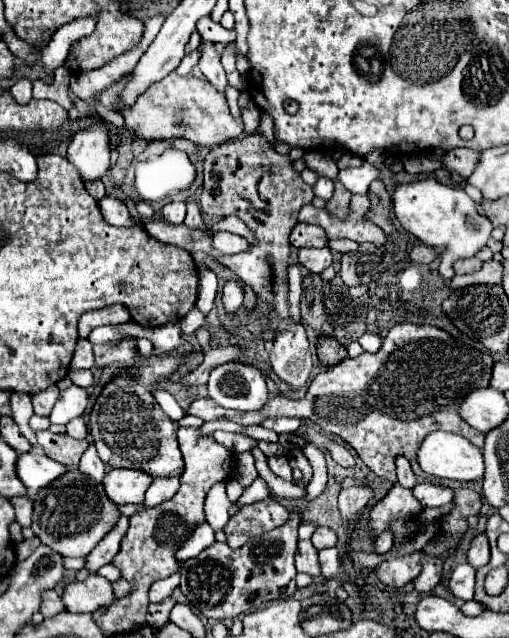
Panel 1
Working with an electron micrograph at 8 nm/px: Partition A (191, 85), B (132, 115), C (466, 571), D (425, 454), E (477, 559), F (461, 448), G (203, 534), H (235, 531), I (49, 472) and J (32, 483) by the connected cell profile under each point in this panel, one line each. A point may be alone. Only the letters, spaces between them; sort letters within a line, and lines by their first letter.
A B
C
D F
E
G
H
I J

